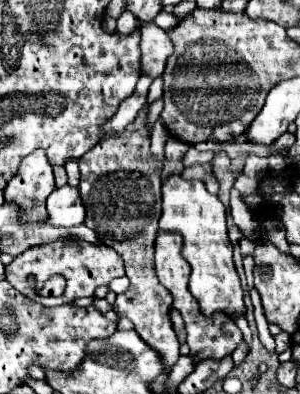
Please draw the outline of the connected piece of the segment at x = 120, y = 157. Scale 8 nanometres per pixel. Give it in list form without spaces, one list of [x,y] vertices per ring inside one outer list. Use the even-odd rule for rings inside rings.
[[[149,103],[139,111],[135,121],[125,127],[125,131],[109,133],[101,143],[97,143],[91,151],[87,151],[87,155],[83,155],[83,159],[79,159],[79,167],[81,167],[79,191],[81,191],[81,197],[83,197],[85,209],[87,209],[85,225],[97,233],[99,241],[103,241],[107,247],[113,247],[123,257],[125,275],[131,281],[129,289],[123,295],[117,295],[117,301],[113,305],[115,313],[119,317],[131,319],[139,337],[145,339],[145,343],[151,349],[159,351],[159,355],[165,359],[163,361],[165,365],[173,367],[173,363],[179,357],[179,341],[175,337],[173,323],[171,323],[171,317],[169,317],[173,297],[163,285],[159,285],[157,275],[155,275],[155,265],[153,265],[153,243],[155,243],[155,237],[159,233],[157,223],[159,223],[159,217],[161,217],[161,167],[163,167],[163,163],[159,159],[155,159],[149,151],[147,111],[149,111]]]

